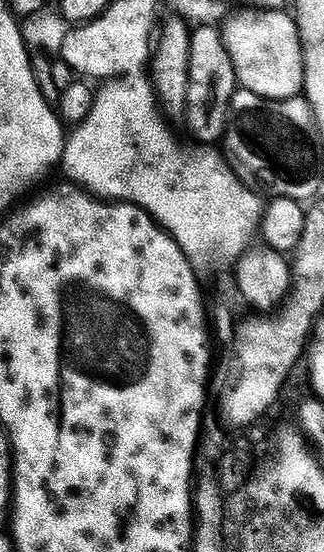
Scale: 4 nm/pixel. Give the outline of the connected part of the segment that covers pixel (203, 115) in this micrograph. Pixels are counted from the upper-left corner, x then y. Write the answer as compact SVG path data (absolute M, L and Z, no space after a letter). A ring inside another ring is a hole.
M199 26L190 36L190 83L184 122L202 145L214 145L226 134L226 116L236 90L236 76L217 26Z

